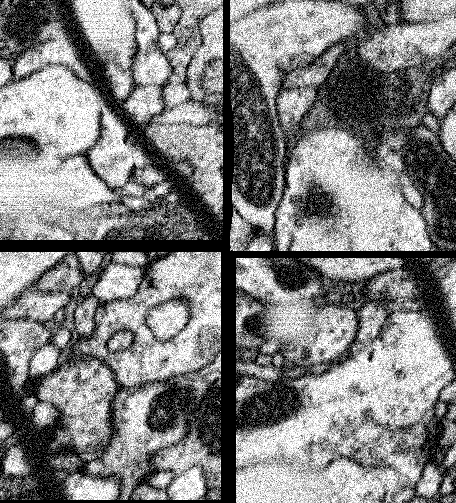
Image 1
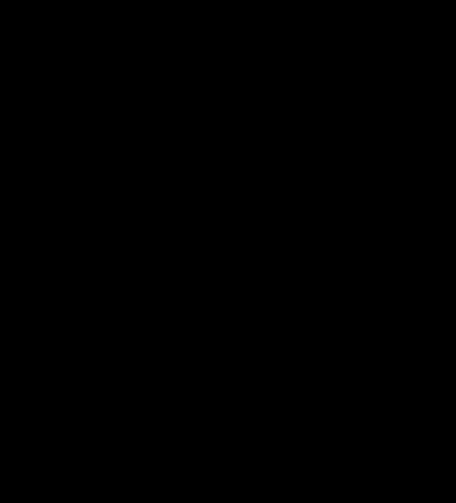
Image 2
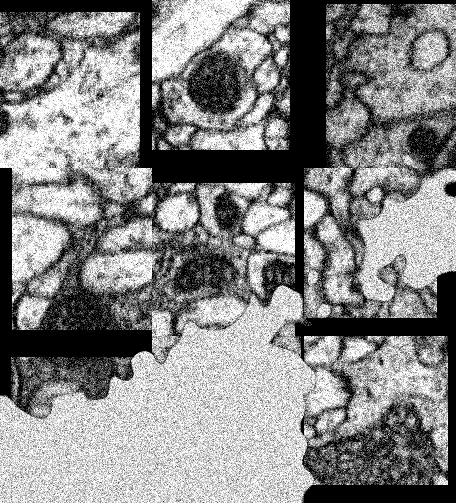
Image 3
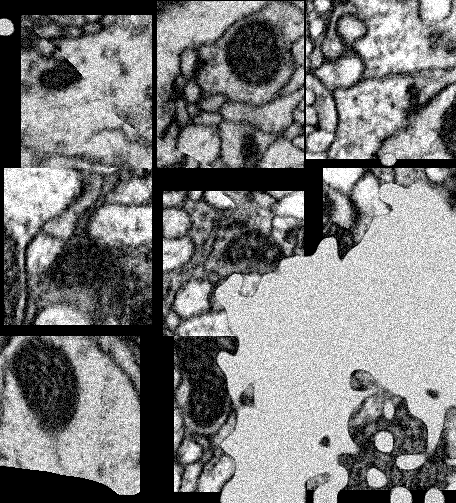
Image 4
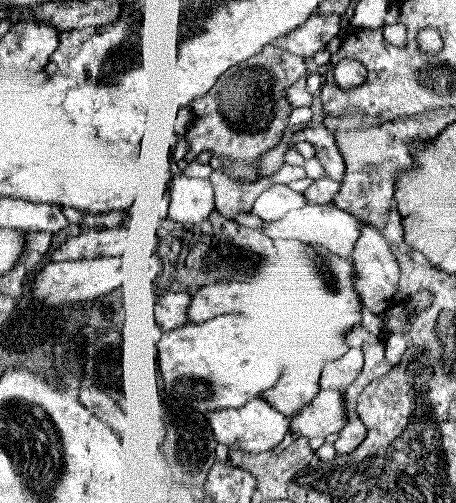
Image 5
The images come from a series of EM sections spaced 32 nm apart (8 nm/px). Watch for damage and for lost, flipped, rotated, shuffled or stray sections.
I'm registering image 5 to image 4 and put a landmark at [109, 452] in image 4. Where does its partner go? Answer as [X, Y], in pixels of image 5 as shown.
[103, 502]

